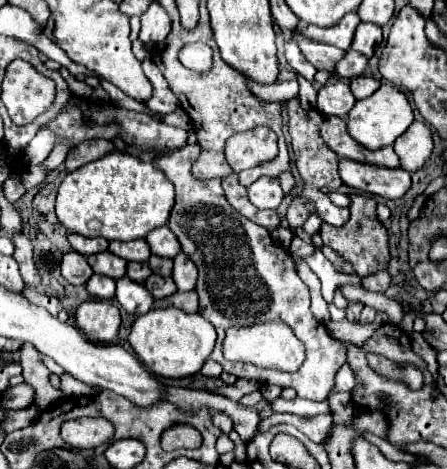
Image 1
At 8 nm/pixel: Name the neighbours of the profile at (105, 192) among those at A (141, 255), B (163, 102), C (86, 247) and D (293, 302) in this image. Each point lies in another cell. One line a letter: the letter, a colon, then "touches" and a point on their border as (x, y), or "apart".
A: touches (133, 239)
B: apart
C: touches (89, 236)
D: touches (172, 206)

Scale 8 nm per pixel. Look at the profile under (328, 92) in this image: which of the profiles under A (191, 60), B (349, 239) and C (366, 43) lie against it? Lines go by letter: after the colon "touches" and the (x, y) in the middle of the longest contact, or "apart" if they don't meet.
A: apart
B: apart
C: apart

